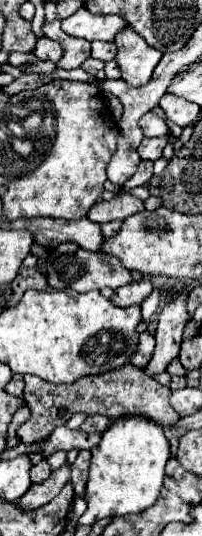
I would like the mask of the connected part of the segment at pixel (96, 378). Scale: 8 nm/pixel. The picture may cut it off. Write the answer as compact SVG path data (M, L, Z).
M131 363L117 367L109 373L81 377L79 381L65 383L65 385L53 385L37 375L25 375L23 381L25 381L23 399L27 401L31 417L25 421L25 425L17 429L17 435L19 435L19 441L25 445L31 445L49 437L55 427L65 425L69 417L79 411L87 415L91 413L107 415L109 419L119 419L123 415L145 415L161 423L163 427L173 427L181 419L181 415L175 409L171 409L171 403L169 403L171 389L159 385L143 369L137 369Z

